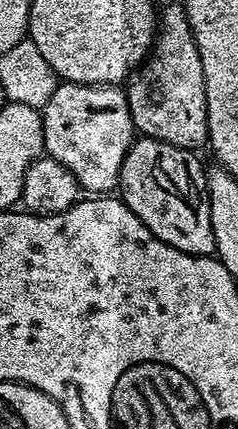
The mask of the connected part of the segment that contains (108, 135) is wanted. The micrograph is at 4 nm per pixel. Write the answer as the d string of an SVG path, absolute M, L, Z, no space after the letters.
M58 82L41 111L41 120L44 154L65 166L81 189L89 193L109 193L112 187L114 190L118 186L123 157L127 157L135 138L129 97L120 86Z

